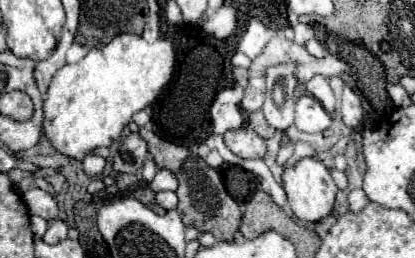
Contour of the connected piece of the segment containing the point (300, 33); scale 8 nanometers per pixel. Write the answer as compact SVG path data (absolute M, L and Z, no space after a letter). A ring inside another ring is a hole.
M301 22L301 24L295 26L295 42L297 44L305 44L311 38L313 38L313 28L309 24L303 24Z

